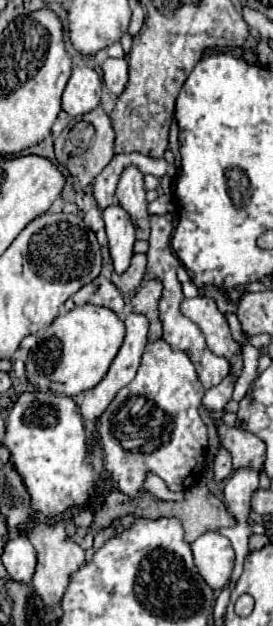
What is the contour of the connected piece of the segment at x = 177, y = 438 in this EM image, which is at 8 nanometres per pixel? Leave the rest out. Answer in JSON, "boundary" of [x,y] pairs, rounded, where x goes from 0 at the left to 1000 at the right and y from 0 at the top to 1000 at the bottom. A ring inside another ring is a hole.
{"boundary":[[[601,543],[535,550],[498,604],[418,633],[381,661],[359,668],[359,703],[388,725],[388,748],[432,770],[432,784],[454,786],[462,792],[505,792],[535,786],[527,770],[542,754],[586,760],[630,786],[667,786],[740,764],[755,744],[762,693],[725,661],[725,649],[740,642],[747,626],[755,623],[740,620],[718,601],[718,588],[681,562],[637,559]]]}

